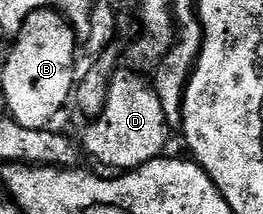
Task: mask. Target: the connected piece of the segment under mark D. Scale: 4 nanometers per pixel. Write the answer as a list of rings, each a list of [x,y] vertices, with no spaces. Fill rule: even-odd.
[[[129,69],[117,70],[108,85],[103,110],[89,123],[92,124],[82,138],[83,146],[92,150],[98,162],[117,167],[117,172],[135,171],[151,159],[159,159],[165,154],[170,126],[155,86],[142,74]]]

